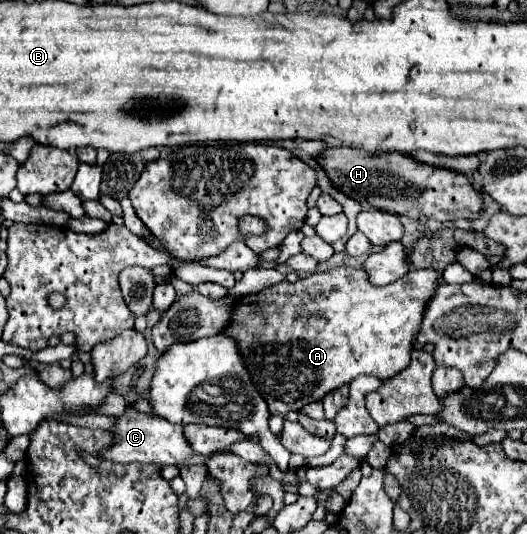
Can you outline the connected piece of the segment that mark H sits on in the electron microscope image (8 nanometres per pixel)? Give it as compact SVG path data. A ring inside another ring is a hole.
M328 148L324 150L318 158L320 166L324 168L324 172L328 174L330 182L334 188L338 188L340 192L344 192L346 196L350 196L352 200L356 200L362 210L386 210L398 216L410 216L410 218L432 218L438 222L450 222L450 220L458 220L458 218L476 218L482 210L482 194L470 184L468 176L448 170L448 168L436 168L424 162L414 160L410 154L368 154L364 150L356 150L356 148Z

